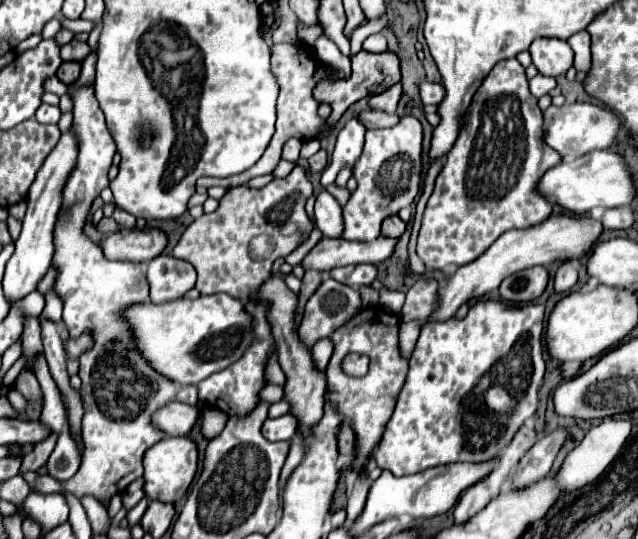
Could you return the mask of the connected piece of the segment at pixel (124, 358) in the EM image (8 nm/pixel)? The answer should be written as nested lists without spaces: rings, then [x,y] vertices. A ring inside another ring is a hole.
[[[49,78],[45,82],[45,88],[57,96],[69,94],[73,100],[73,130],[77,130],[77,140],[81,142],[79,146],[79,158],[77,166],[73,168],[73,174],[69,174],[69,182],[65,182],[65,194],[63,194],[63,204],[61,204],[61,214],[57,216],[57,226],[55,226],[55,254],[53,254],[53,268],[57,270],[55,278],[55,292],[63,300],[63,324],[69,330],[71,338],[81,336],[85,330],[93,330],[95,336],[95,346],[87,350],[79,358],[79,376],[83,380],[81,384],[81,396],[83,396],[83,442],[85,442],[85,452],[83,452],[83,462],[81,468],[67,482],[57,482],[51,476],[39,476],[35,472],[27,472],[25,480],[29,486],[39,492],[39,494],[49,494],[49,492],[71,492],[78,498],[83,496],[93,496],[101,504],[109,502],[115,494],[121,494],[133,480],[141,478],[143,474],[143,454],[147,448],[157,444],[159,440],[165,438],[165,432],[157,430],[151,426],[149,418],[151,414],[161,408],[165,402],[171,402],[177,394],[177,386],[167,380],[165,376],[157,374],[143,358],[141,354],[133,348],[133,340],[129,338],[129,328],[121,320],[121,310],[127,308],[129,304],[137,304],[149,298],[149,284],[145,278],[145,264],[137,262],[111,262],[103,256],[101,246],[93,244],[87,234],[83,232],[89,216],[89,208],[93,200],[101,194],[103,188],[109,186],[107,170],[111,166],[111,158],[115,154],[115,142],[105,126],[105,116],[101,114],[101,108],[97,106],[97,98],[93,94],[93,86],[67,86],[57,78]]]

